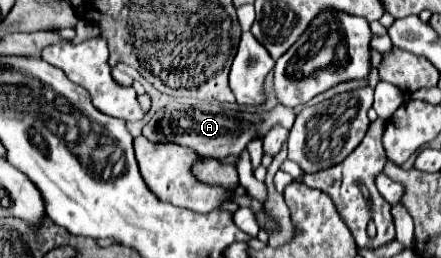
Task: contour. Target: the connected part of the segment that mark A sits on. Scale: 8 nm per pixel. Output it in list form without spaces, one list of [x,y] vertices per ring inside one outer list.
[[[173,101],[151,117],[151,121],[143,127],[143,135],[149,141],[167,141],[191,147],[205,157],[225,157],[229,153],[243,153],[253,139],[263,139],[275,125],[291,129],[293,121],[295,111],[285,105],[275,105],[269,111],[231,111],[209,103],[191,105]]]

